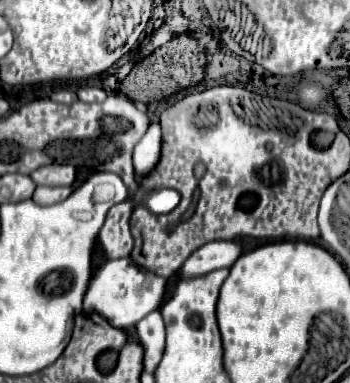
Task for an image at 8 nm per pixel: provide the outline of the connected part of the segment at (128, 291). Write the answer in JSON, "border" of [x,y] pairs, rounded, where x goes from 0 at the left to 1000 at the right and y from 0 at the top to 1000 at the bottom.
{"border":[[[374,674],[306,679],[260,726],[237,804],[249,815],[277,815],[329,856],[369,856],[386,851],[403,830],[414,830],[426,815],[454,809],[466,799],[477,742],[483,736],[471,726],[426,710],[420,700],[391,695]]]}

